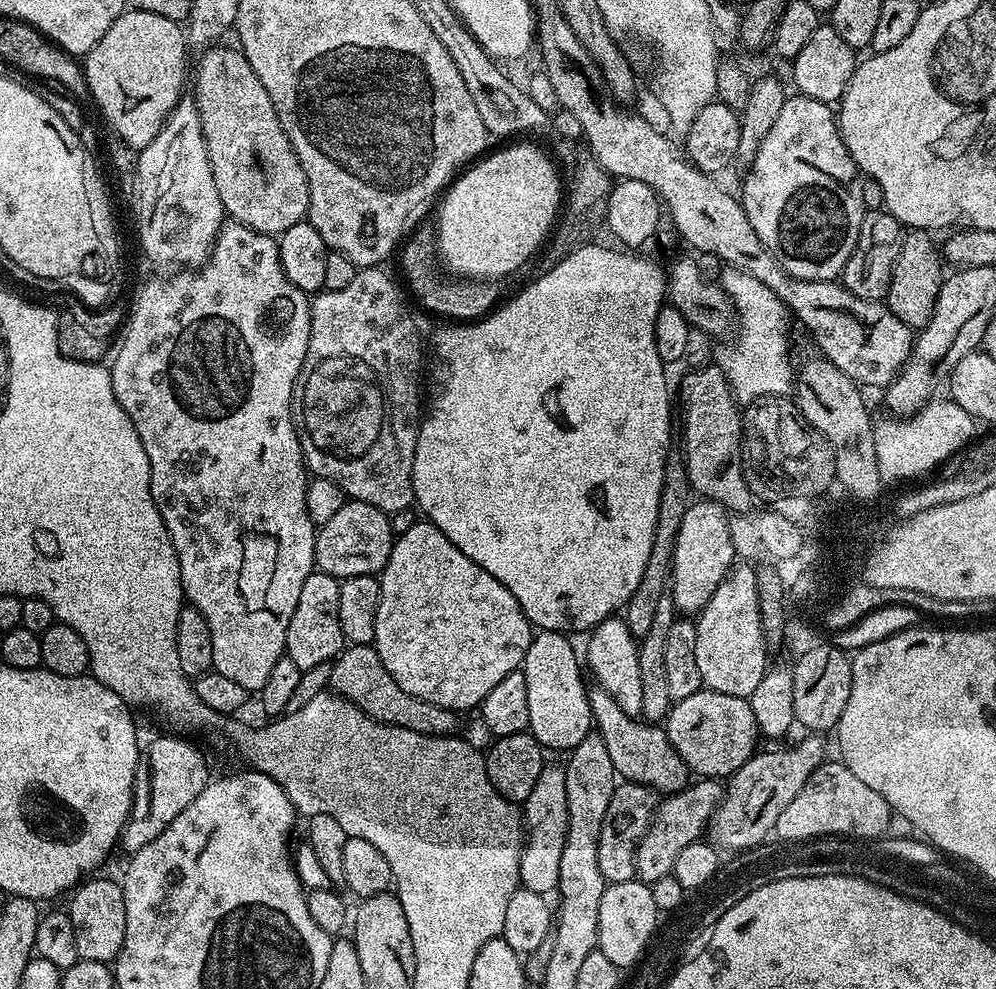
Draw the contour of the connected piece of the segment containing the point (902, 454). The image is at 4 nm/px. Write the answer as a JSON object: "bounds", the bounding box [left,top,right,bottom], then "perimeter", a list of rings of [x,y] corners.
{"bounds":[874,398,975,483],"perimeter":[[[951,398],[943,399],[925,403],[915,417],[894,418],[882,423],[879,421],[874,426],[875,454],[883,483],[922,476],[971,443],[975,437],[974,417]]]}

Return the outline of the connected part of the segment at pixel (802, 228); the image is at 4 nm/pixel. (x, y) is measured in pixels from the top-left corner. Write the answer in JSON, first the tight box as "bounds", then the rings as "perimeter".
{"bounds":[738,95,866,280],"perimeter":[[[789,95],[784,101],[782,111],[778,114],[778,119],[774,121],[774,126],[770,126],[770,134],[766,134],[762,146],[758,146],[758,154],[754,158],[752,167],[747,169],[745,176],[748,177],[744,180],[744,193],[739,193],[738,199],[746,210],[746,218],[750,218],[750,226],[754,226],[754,234],[758,234],[758,238],[762,238],[762,246],[766,246],[766,250],[770,250],[770,254],[774,254],[774,258],[786,269],[789,276],[799,280],[836,280],[843,273],[846,262],[858,242],[858,234],[864,221],[866,209],[863,204],[862,173],[857,168],[850,150],[846,150],[833,109],[822,103],[821,100],[815,100],[809,96]]]}

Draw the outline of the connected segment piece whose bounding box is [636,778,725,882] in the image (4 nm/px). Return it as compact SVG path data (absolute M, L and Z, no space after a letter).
M700 778L680 792L661 799L648 832L636 848L636 876L645 882L651 882L669 875L678 854L682 854L686 846L697 843L705 835L712 813L720 805L724 793L725 789L719 779Z

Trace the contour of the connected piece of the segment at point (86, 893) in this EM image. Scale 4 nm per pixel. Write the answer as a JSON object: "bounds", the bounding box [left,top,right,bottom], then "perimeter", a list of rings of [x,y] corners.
{"bounds":[66,878,126,964],"perimeter":[[[88,878],[83,881],[71,893],[72,901],[69,902],[68,905],[66,905],[66,911],[68,913],[68,917],[70,918],[70,922],[74,926],[74,942],[78,945],[78,954],[80,955],[81,960],[89,960],[90,962],[102,962],[103,964],[108,964],[109,962],[115,961],[116,956],[120,951],[122,950],[122,942],[126,938],[126,898],[124,897],[124,890],[123,887],[119,883],[116,884],[112,880],[92,880],[96,878]]]}

